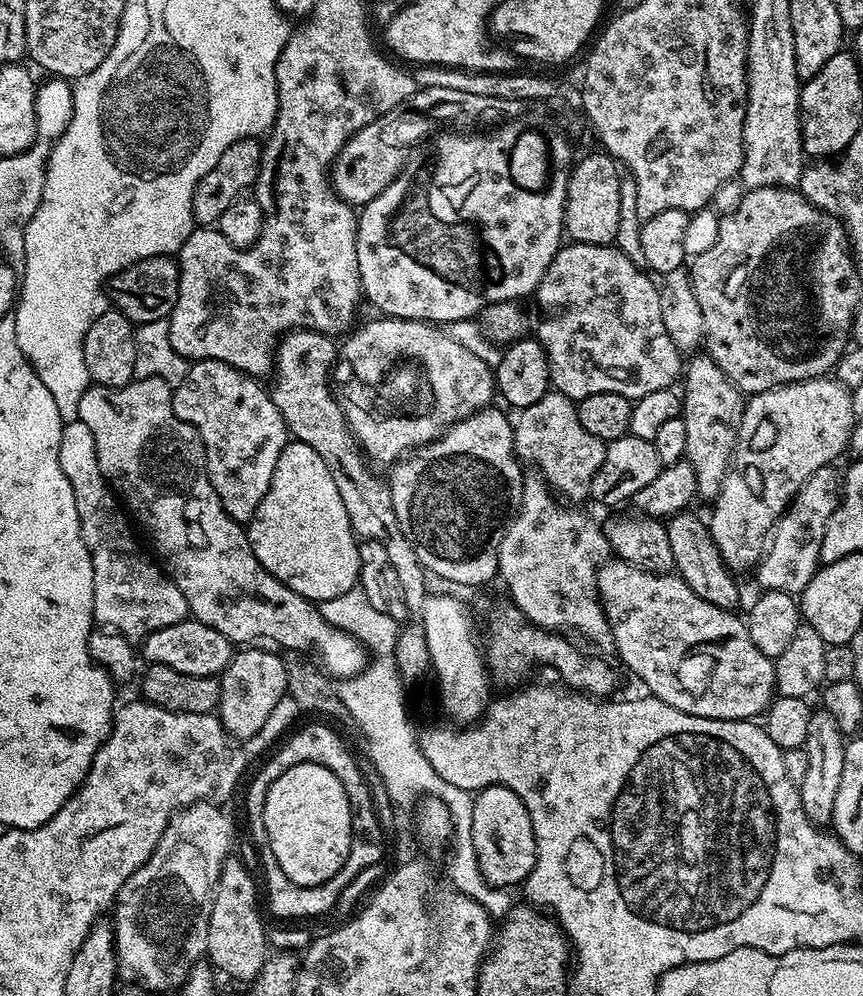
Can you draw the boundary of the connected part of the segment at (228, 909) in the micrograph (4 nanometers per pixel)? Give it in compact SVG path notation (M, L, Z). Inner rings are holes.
M235 858L225 860L216 883L214 906L210 910L206 956L211 967L232 980L255 980L270 955L265 925L266 920L260 917L260 908L256 905L256 884L247 866Z

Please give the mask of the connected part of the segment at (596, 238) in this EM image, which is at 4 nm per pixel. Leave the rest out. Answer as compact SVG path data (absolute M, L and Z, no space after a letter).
M603 155L579 157L568 173L564 231L578 244L612 244L620 228L620 172L617 161Z

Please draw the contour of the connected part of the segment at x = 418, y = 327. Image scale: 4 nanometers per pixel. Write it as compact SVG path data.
M376 319L380 320L357 327L347 337L349 340L339 345L330 384L367 459L376 466L391 466L423 444L443 436L451 425L489 407L494 400L496 381L490 364L454 337L447 336L443 327L423 320Z

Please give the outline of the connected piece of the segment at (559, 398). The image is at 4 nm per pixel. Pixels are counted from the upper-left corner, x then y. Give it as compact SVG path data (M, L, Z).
M550 390L542 398L538 398L538 402L534 402L534 406L519 409L517 416L520 417L515 417L514 420L514 443L517 457L524 462L529 460L536 467L533 469L547 480L553 493L559 494L568 502L589 499L588 491L594 474L598 474L598 470L602 466L606 447L605 441L594 438L594 434L590 434L590 430L586 430L586 426L582 426L582 422L578 422L576 406L577 401L571 400L566 394Z

